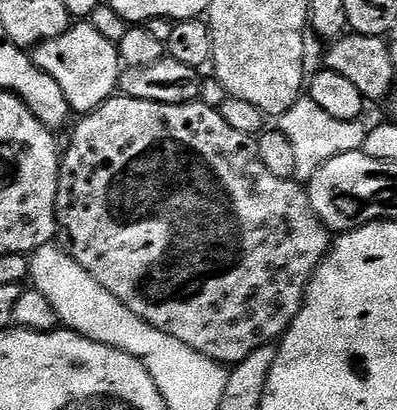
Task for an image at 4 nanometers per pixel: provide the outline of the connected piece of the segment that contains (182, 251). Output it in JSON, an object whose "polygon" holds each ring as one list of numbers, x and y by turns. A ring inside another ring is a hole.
{"polygon":[[115,94,95,112,83,115,79,120,82,121,78,125,73,125,75,128,70,136,70,145,67,148,65,145,60,156,58,193,54,207,58,215,58,227,70,239,68,251,74,260,80,262,80,266,88,270,88,274,92,274,92,278,96,278,96,282,108,290,108,294,124,302,132,314,223,366,239,364,248,358,248,354,260,350,266,344,274,344,285,336,306,300,310,279,332,247,332,233,312,210,309,191,297,179,285,180,271,174,260,162,257,139,240,134,240,130,224,122,219,109,210,108,201,102,161,104]]}

